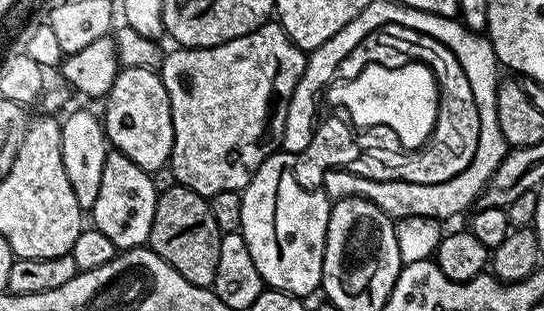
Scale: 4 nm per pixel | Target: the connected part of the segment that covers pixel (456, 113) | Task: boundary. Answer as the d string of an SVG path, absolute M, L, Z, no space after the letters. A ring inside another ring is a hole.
M384 20L384 26L376 28L378 34L390 34L390 72L396 71L396 68L402 64L402 58L420 58L422 62L430 62L436 70L436 74L442 78L444 82L444 90L440 94L440 100L444 102L442 108L442 116L438 122L438 140L430 140L430 150L428 150L428 158L420 158L416 162L402 162L396 170L394 164L398 162L396 158L390 158L390 152L385 150L382 156L364 156L360 158L354 168L368 172L368 174L344 174L356 180L364 180L370 184L402 184L402 186L422 186L422 188L432 188L432 186L446 186L452 180L458 180L468 158L472 158L474 154L474 146L478 140L478 130L482 130L482 122L478 122L478 96L474 92L472 86L472 78L466 72L464 64L460 62L458 52L444 42L442 38L438 38L436 34L424 30L424 28L416 28L412 24L404 24L398 20ZM396 178L412 178L410 182L406 180L396 180Z

